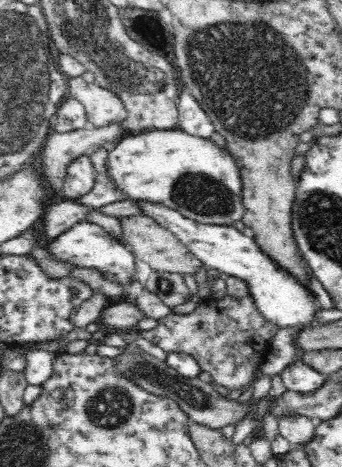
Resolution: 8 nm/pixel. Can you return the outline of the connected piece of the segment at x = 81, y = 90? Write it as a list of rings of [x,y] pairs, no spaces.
[[[82,76],[69,77],[66,96],[78,100],[85,107],[90,125],[106,125],[128,116],[125,103],[118,94],[87,82]]]

